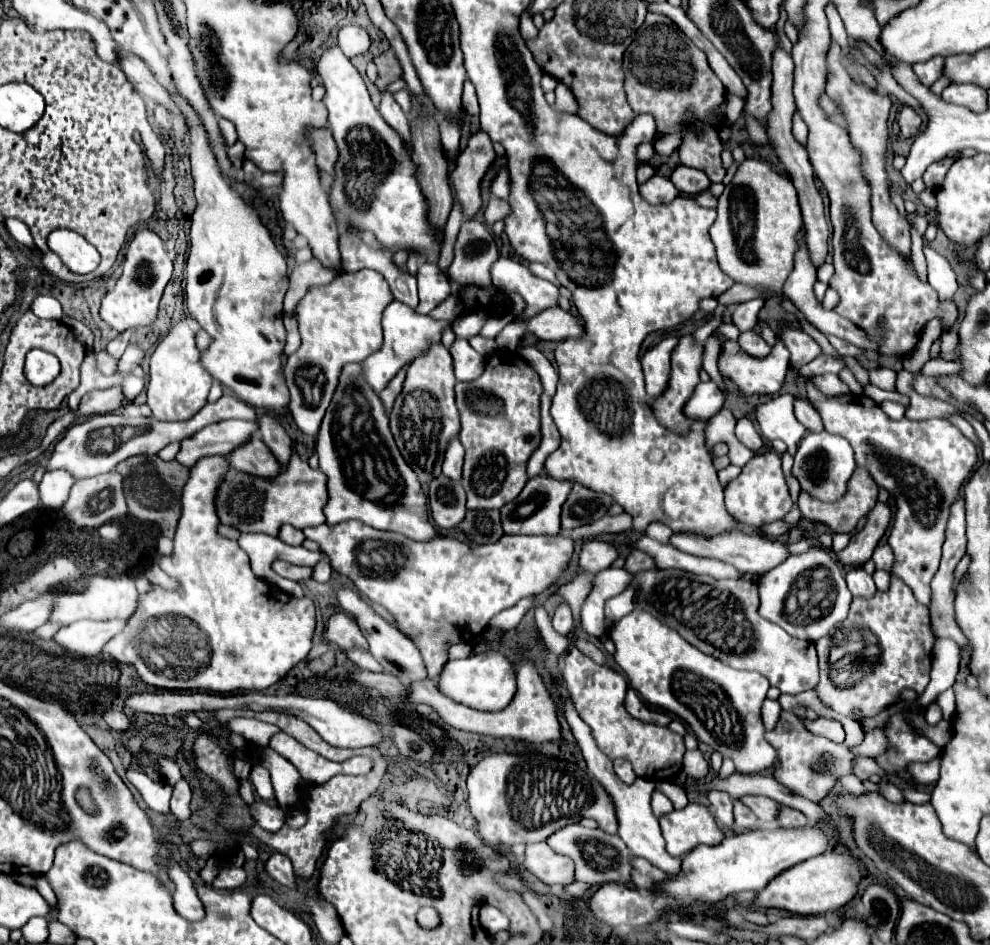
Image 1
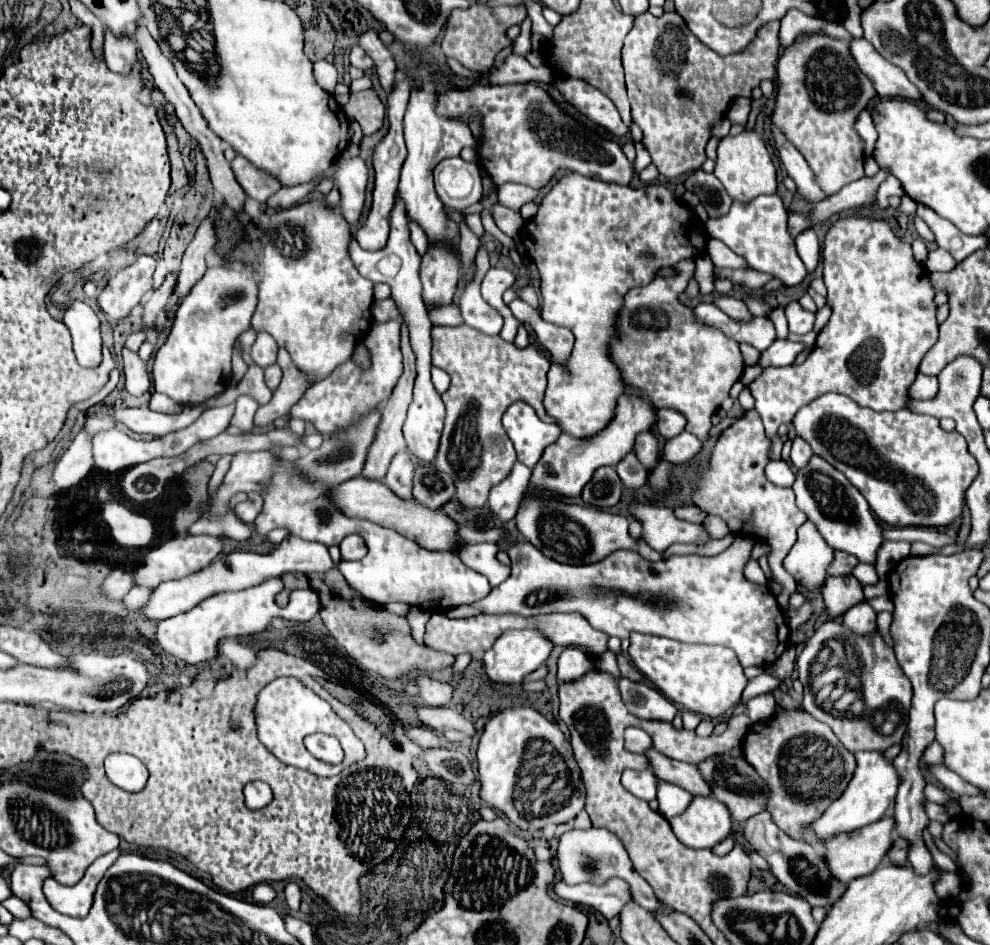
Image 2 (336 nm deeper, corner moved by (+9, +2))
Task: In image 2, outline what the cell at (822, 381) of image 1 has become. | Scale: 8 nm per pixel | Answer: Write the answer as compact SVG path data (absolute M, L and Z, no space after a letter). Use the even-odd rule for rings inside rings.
M846 216L836 220L824 238L822 250L824 282L828 288L826 306L832 308L828 324L820 330L816 346L800 366L764 368L762 376L750 384L756 400L756 412L762 418L766 434L772 438L772 460L780 458L782 442L776 436L780 424L790 424L794 414L822 394L838 392L850 396L856 404L872 410L902 410L908 402L908 386L918 374L922 356L938 338L938 306L934 302L934 286L924 274L924 266L916 262L910 244L896 238L890 224L866 216Z

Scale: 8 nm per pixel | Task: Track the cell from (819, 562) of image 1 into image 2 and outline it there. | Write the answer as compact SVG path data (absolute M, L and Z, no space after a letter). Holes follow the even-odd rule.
M812 522L798 528L798 540L784 558L784 568L794 576L796 584L806 592L822 588L826 568L834 560L834 548L822 540L822 534Z

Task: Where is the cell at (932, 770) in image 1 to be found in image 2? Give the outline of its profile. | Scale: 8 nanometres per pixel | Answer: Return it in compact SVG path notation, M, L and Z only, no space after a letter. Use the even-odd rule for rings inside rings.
M788 710L766 722L754 724L742 744L742 754L772 790L768 812L778 828L796 840L808 840L816 846L816 836L802 832L802 826L816 820L826 804L842 794L856 768L854 756L834 736L830 726L814 720L808 712Z

